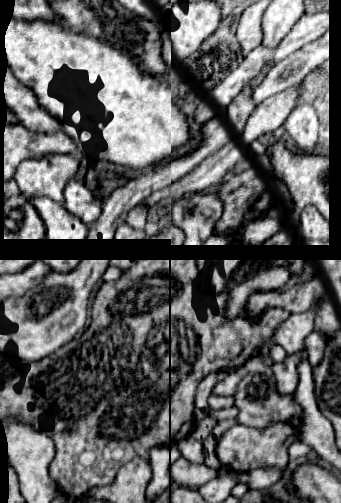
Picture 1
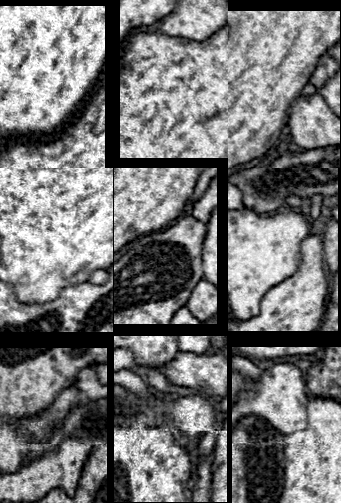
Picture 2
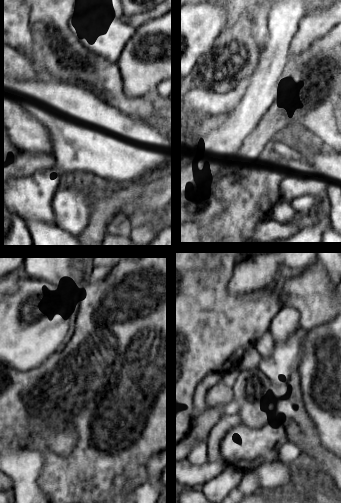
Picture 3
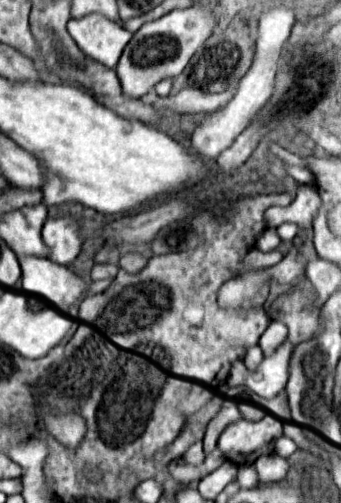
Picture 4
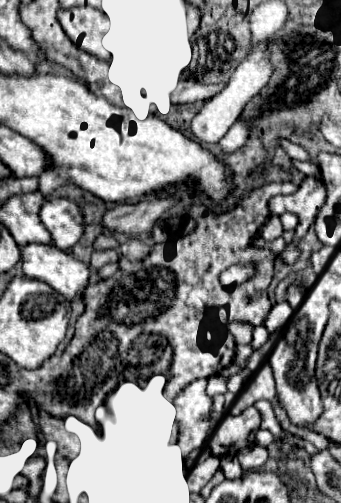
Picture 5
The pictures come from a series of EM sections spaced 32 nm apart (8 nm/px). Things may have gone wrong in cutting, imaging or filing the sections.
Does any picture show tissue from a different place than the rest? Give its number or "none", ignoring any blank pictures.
2

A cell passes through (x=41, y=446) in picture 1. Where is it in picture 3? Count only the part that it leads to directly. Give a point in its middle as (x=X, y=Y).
(x=24, y=467)

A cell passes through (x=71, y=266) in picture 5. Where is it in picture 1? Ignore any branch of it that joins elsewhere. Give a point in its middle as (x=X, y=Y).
(x=67, y=234)

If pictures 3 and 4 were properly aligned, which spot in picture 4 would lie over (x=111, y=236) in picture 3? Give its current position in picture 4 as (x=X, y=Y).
(x=100, y=265)

